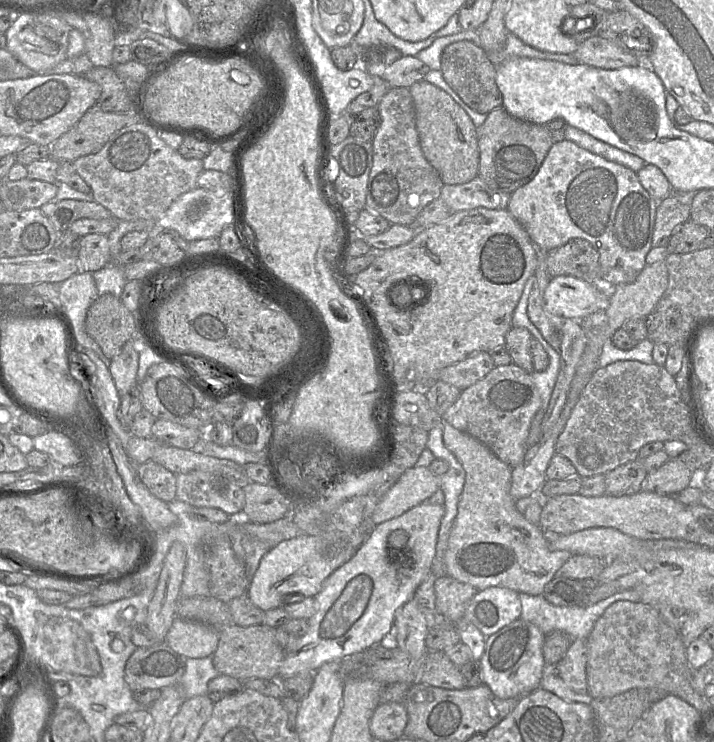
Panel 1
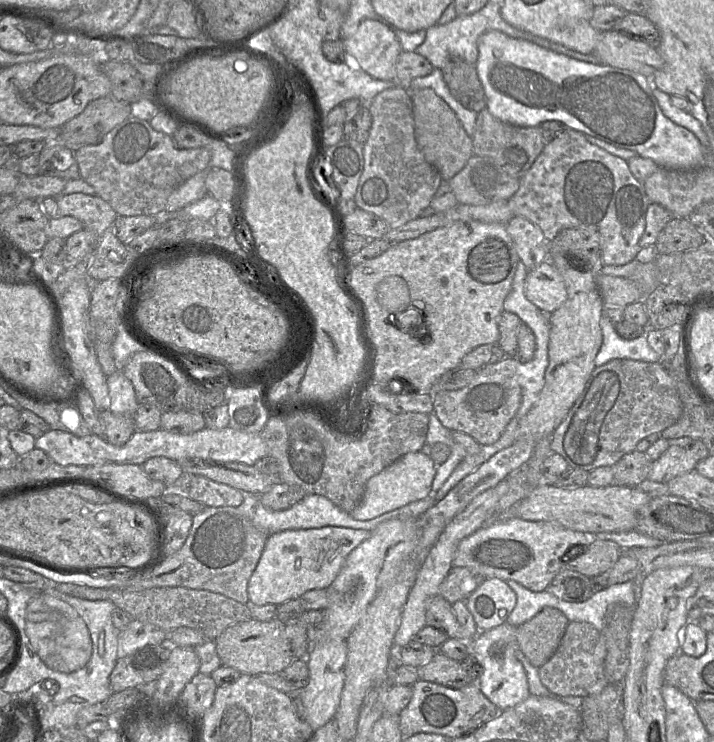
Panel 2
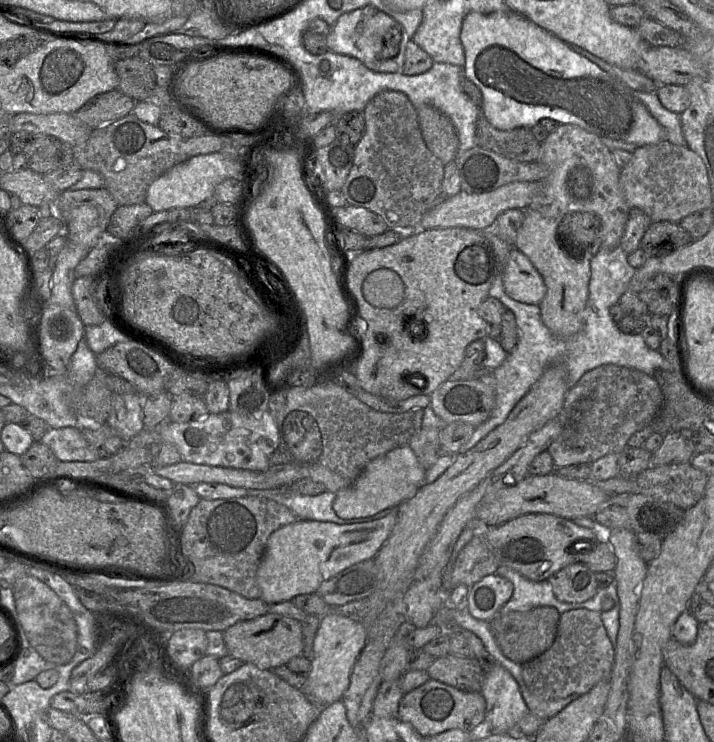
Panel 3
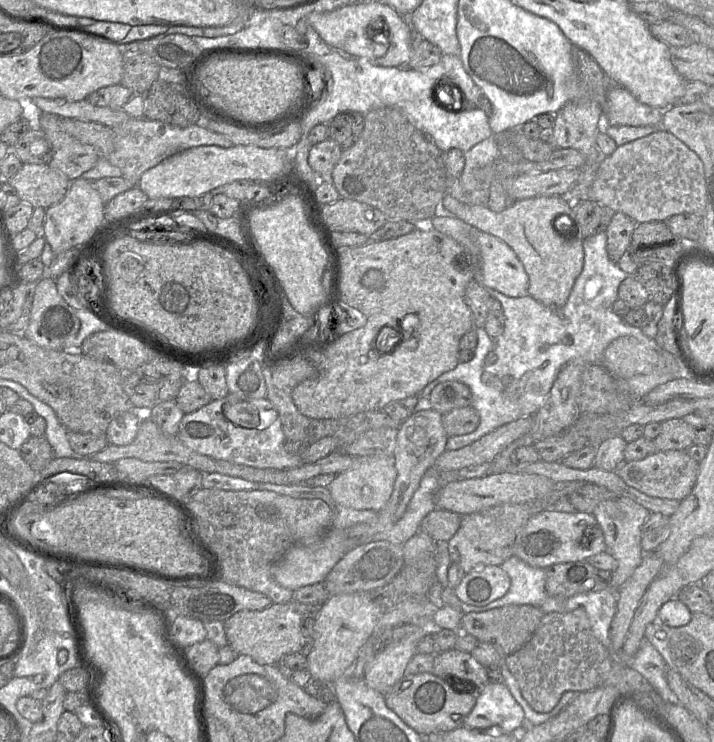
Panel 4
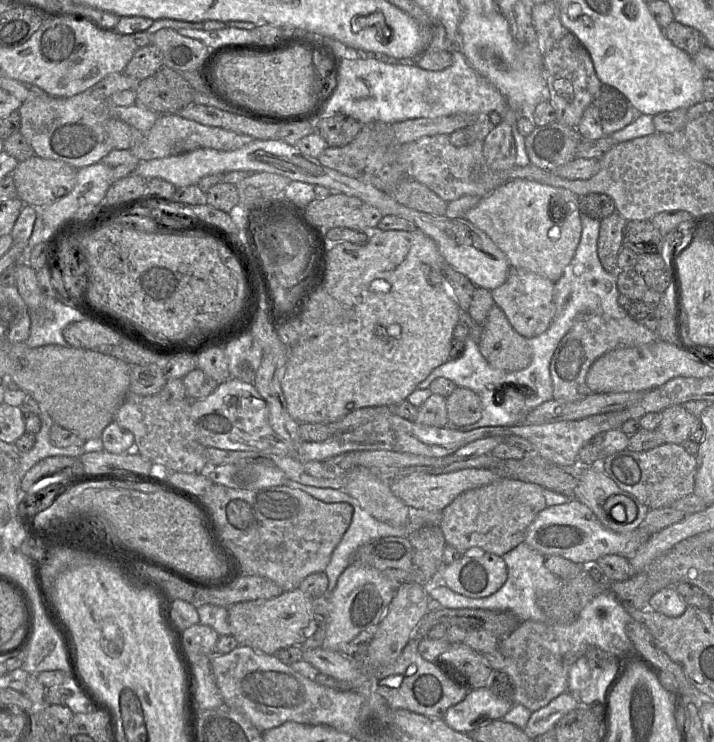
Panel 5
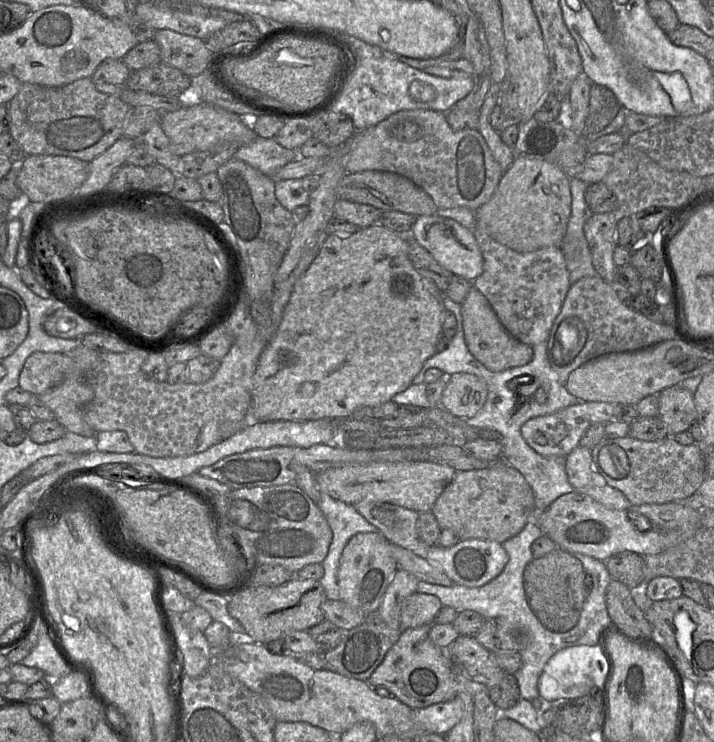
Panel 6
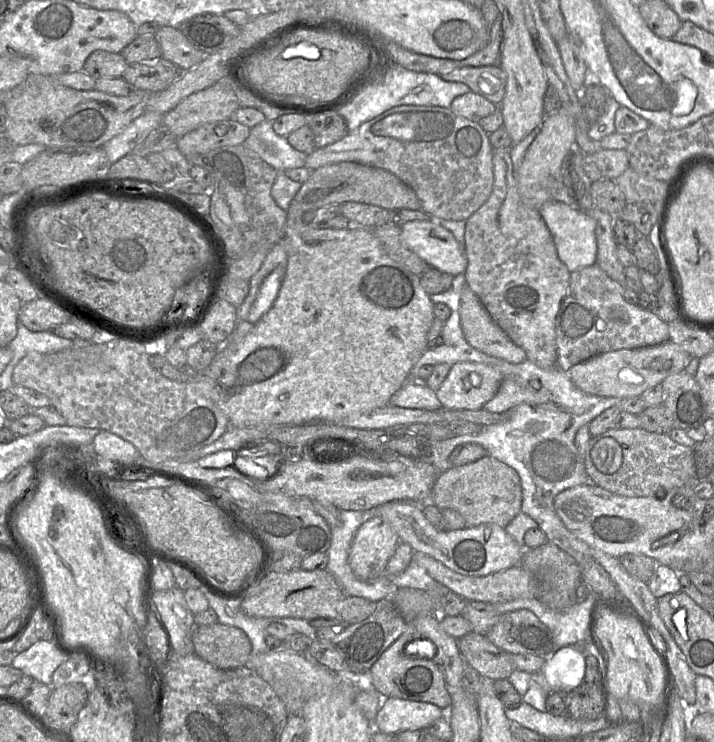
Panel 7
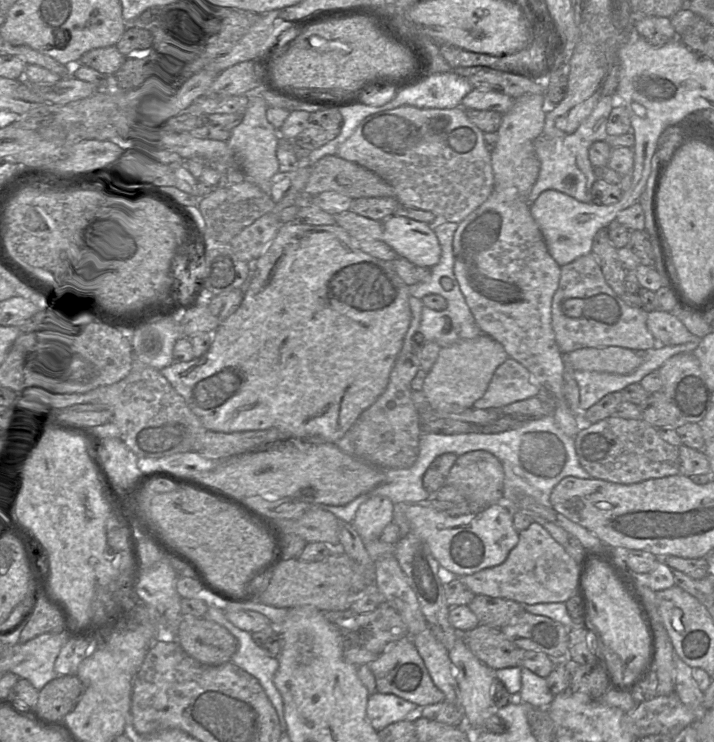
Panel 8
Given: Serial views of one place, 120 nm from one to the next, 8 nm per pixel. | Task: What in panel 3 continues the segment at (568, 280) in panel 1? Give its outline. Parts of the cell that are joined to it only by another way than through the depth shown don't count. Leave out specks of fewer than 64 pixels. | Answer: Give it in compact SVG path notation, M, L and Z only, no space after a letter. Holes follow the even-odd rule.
M510 248L502 280L505 293L521 303L539 305L547 291L541 274L516 248Z

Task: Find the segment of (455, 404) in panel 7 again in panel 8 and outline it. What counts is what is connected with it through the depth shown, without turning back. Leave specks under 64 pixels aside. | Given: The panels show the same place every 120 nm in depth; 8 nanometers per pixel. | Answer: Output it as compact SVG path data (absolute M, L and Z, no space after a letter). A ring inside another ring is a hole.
M484 333L441 347L436 362L426 374L422 389L431 409L472 408L485 394L495 370L508 358L502 344Z

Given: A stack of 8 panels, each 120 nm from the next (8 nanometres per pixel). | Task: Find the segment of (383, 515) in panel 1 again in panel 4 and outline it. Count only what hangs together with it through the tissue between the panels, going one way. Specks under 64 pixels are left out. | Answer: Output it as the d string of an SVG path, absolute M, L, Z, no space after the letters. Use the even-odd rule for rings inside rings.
M371 455L355 457L355 463L349 469L338 473L332 483L328 486L334 501L342 506L358 510L382 510L391 498L397 471L392 455Z

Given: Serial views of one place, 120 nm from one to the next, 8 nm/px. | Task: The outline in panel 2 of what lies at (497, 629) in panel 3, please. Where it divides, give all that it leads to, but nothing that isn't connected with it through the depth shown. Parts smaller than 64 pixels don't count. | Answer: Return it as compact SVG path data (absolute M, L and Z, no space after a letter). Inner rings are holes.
M544 607L516 628L519 649L533 666L539 668L557 650L568 623L559 609Z

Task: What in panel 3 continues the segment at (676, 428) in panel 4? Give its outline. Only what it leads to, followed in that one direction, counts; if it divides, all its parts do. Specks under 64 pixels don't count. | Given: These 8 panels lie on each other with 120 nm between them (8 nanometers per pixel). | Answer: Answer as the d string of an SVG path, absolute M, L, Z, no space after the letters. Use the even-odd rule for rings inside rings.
M671 432L664 435L662 445L653 453L651 466L690 463L694 455L692 440L684 438L680 432Z

